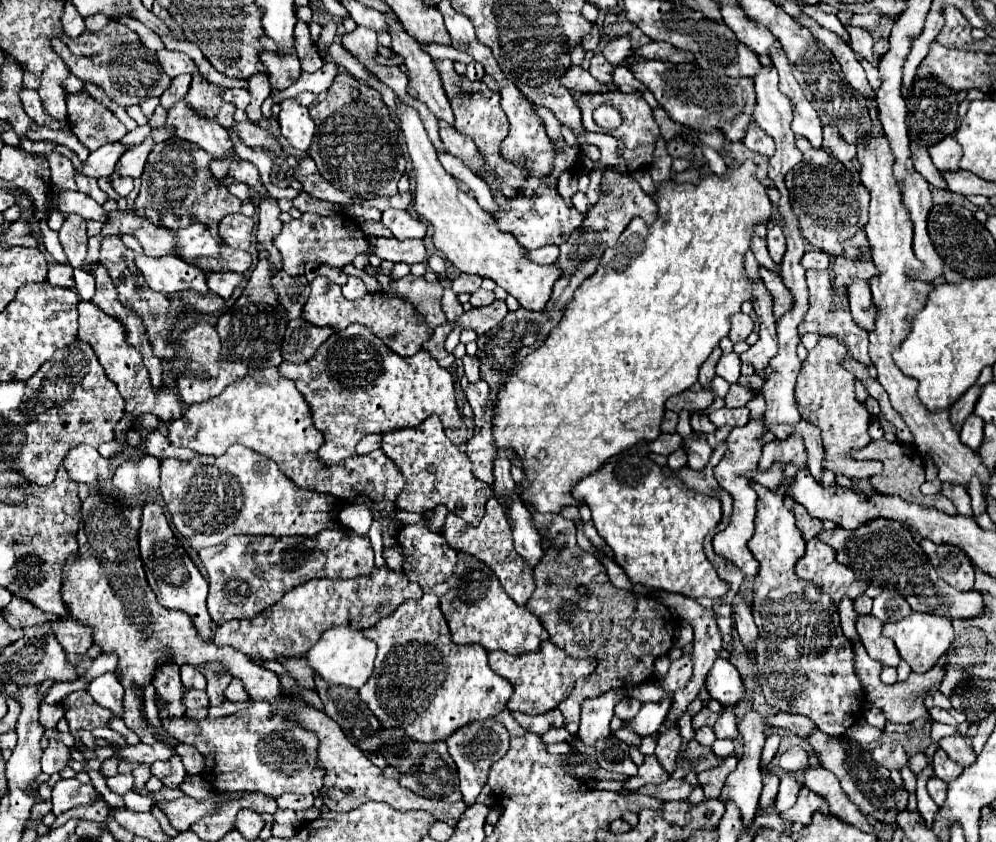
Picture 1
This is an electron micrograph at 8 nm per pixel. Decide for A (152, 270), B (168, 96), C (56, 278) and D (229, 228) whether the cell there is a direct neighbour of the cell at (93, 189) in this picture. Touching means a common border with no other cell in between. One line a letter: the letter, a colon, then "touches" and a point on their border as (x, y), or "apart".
A: apart
B: apart
C: apart
D: apart

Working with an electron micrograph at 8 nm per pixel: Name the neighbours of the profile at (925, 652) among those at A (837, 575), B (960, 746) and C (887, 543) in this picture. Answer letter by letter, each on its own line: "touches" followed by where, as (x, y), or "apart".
A: apart
B: apart
C: touches (933, 613)

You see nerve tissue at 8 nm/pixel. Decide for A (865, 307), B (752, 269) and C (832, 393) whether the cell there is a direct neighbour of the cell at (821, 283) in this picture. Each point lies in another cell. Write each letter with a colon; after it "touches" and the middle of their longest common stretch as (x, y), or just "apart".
A: touches (853, 319)
B: apart
C: touches (839, 340)

